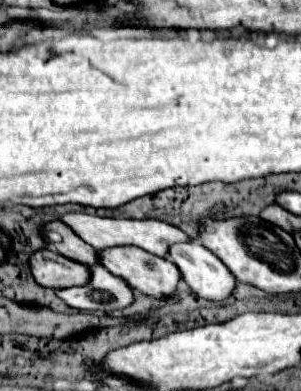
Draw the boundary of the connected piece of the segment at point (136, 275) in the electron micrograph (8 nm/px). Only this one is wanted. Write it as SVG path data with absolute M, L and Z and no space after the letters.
M113 246L111 250L101 250L99 252L99 262L115 276L123 278L133 290L139 290L147 296L153 296L153 298L163 298L163 296L169 296L175 292L177 288L177 282L179 282L179 270L177 266L167 260L167 258L159 258L159 256L153 256L145 250L139 250L135 246Z

